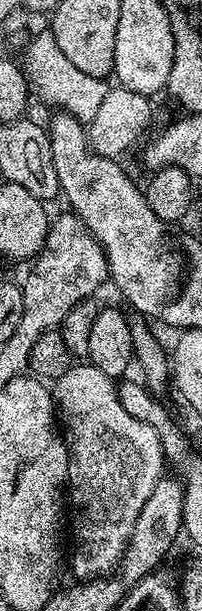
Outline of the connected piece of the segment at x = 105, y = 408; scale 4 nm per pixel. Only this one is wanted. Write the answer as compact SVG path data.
M82 361L72 365L64 377L53 380L52 394L56 404L56 415L64 432L70 453L68 461L68 527L74 530L74 556L69 556L68 567L74 570L73 578L78 581L106 577L117 568L122 560L132 525L140 517L140 509L148 501L156 481L163 478L164 460L160 449L160 437L150 423L132 417L120 405L118 383L109 379L100 369Z

